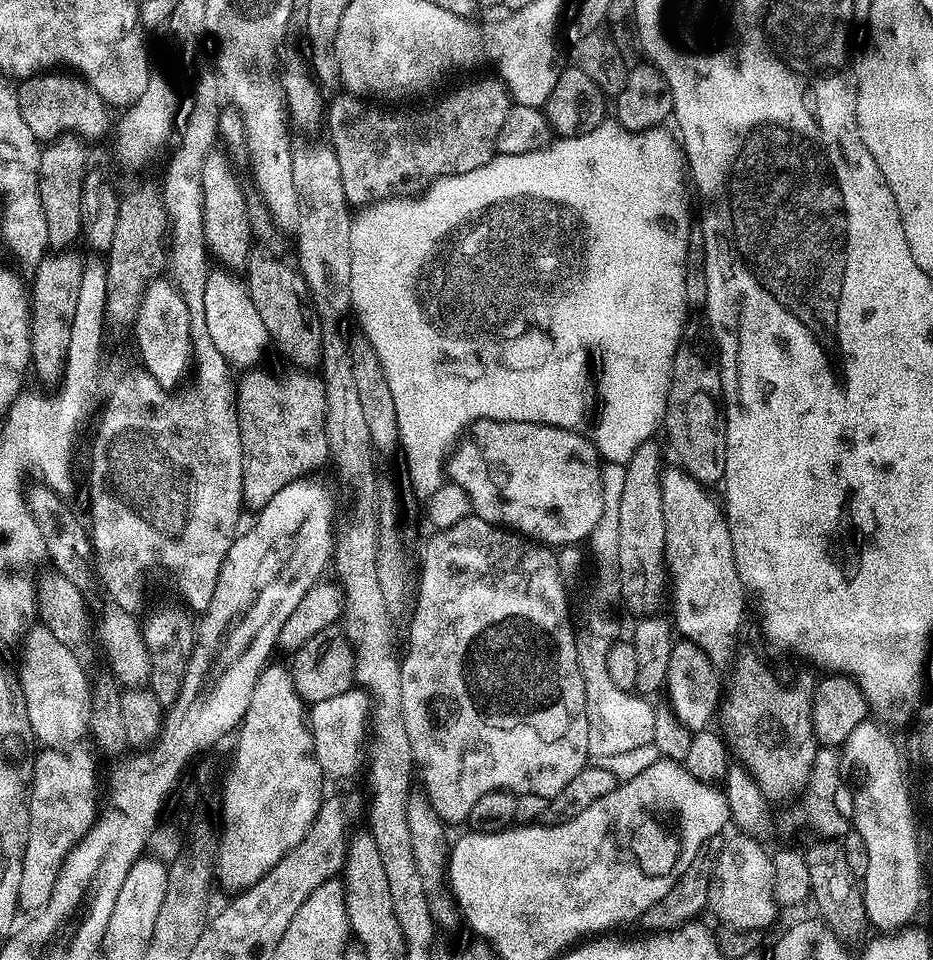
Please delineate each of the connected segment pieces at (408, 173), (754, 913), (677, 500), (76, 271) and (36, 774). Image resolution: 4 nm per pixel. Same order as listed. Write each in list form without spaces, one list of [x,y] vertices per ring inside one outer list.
[[[495,75],[492,76],[484,76],[481,80],[468,80],[465,84],[458,85],[453,92],[446,93],[441,100],[436,100],[433,104],[426,105],[425,108],[412,108],[409,112],[391,112],[388,108],[375,108],[374,105],[367,104],[364,101],[367,99],[356,94],[343,94],[344,96],[336,96],[333,100],[330,100],[326,108],[326,125],[328,124],[329,130],[332,131],[330,143],[338,158],[338,170],[342,170],[342,190],[346,194],[349,205],[364,204],[362,206],[371,206],[386,200],[397,201],[401,198],[416,198],[429,188],[434,181],[440,180],[443,176],[466,174],[470,170],[478,170],[490,163],[492,157],[497,155],[496,143],[502,130],[502,124],[506,122],[508,111],[514,107],[512,95],[508,93],[504,81]]]
[[[735,835],[728,841],[725,839],[720,851],[715,853],[707,907],[721,920],[724,928],[763,933],[764,928],[775,922],[778,913],[772,856],[764,853],[764,846],[751,836]]]
[[[680,466],[665,467],[660,477],[662,486],[662,514],[666,534],[664,535],[663,563],[672,575],[672,612],[676,615],[674,628],[683,639],[689,640],[705,655],[716,670],[727,669],[738,651],[736,639],[740,636],[740,623],[744,620],[744,596],[746,589],[742,578],[738,578],[738,566],[734,562],[732,535],[727,519],[719,503],[708,497],[709,489],[696,481]]]
[[[49,250],[44,253],[39,262],[34,266],[34,272],[36,272],[36,278],[30,282],[30,299],[32,302],[32,359],[34,361],[35,367],[40,368],[52,368],[57,367],[58,356],[56,360],[55,352],[63,353],[68,347],[68,333],[70,331],[70,325],[72,319],[74,318],[74,310],[78,306],[78,290],[82,286],[82,274],[84,273],[84,265],[86,263],[85,257],[80,257],[76,252],[66,252],[70,250]]]
[[[44,750],[34,760],[34,771],[30,779],[30,795],[27,797],[28,816],[27,833],[23,841],[24,854],[21,862],[21,884],[19,907],[39,910],[51,898],[55,882],[60,876],[60,868],[64,860],[83,836],[92,828],[98,817],[96,810],[96,772],[92,769],[92,760],[88,756],[64,756],[60,750]]]

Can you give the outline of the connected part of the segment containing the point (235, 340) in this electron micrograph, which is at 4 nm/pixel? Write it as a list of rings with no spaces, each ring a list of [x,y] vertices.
[[[209,271],[206,286],[202,294],[202,315],[204,329],[210,334],[210,342],[227,360],[229,365],[248,364],[252,356],[260,352],[260,343],[265,343],[266,336],[262,326],[262,318],[258,318],[258,310],[254,310],[254,302],[248,296],[248,289],[236,276],[231,276],[231,271]]]

